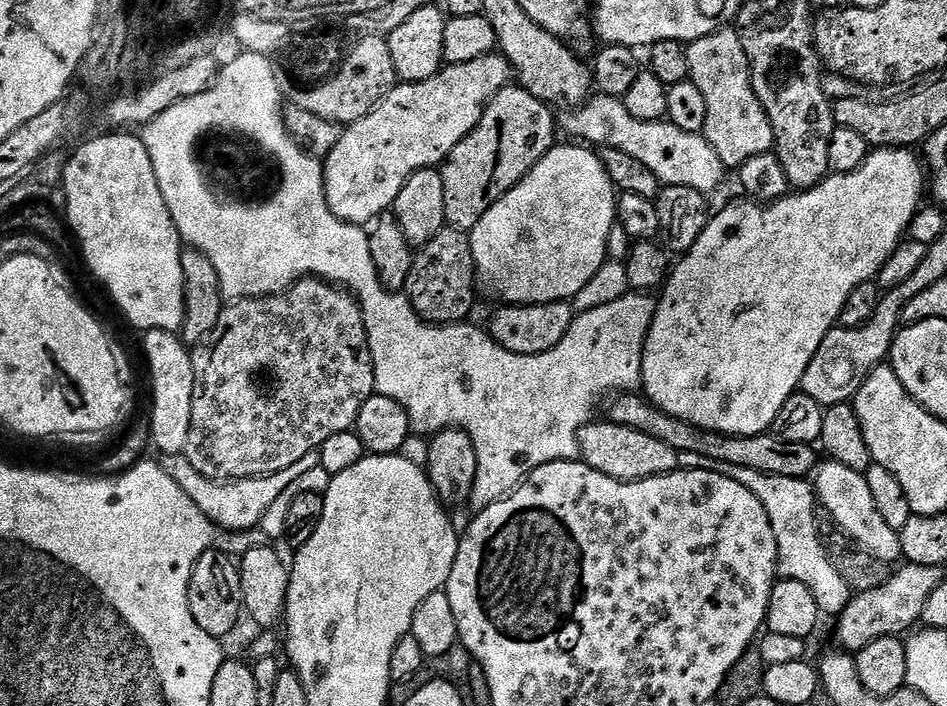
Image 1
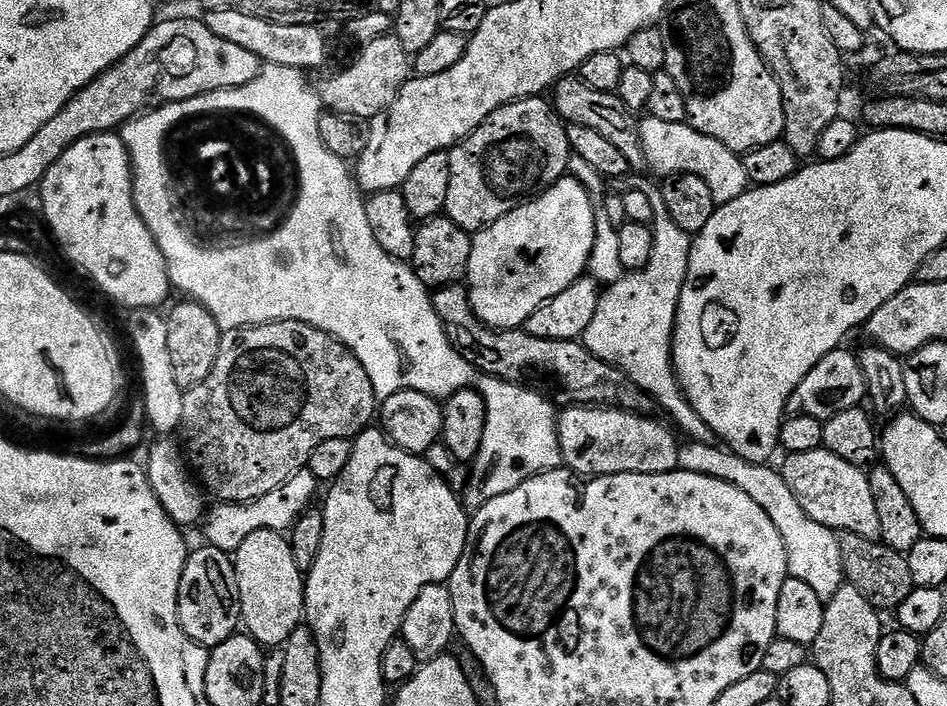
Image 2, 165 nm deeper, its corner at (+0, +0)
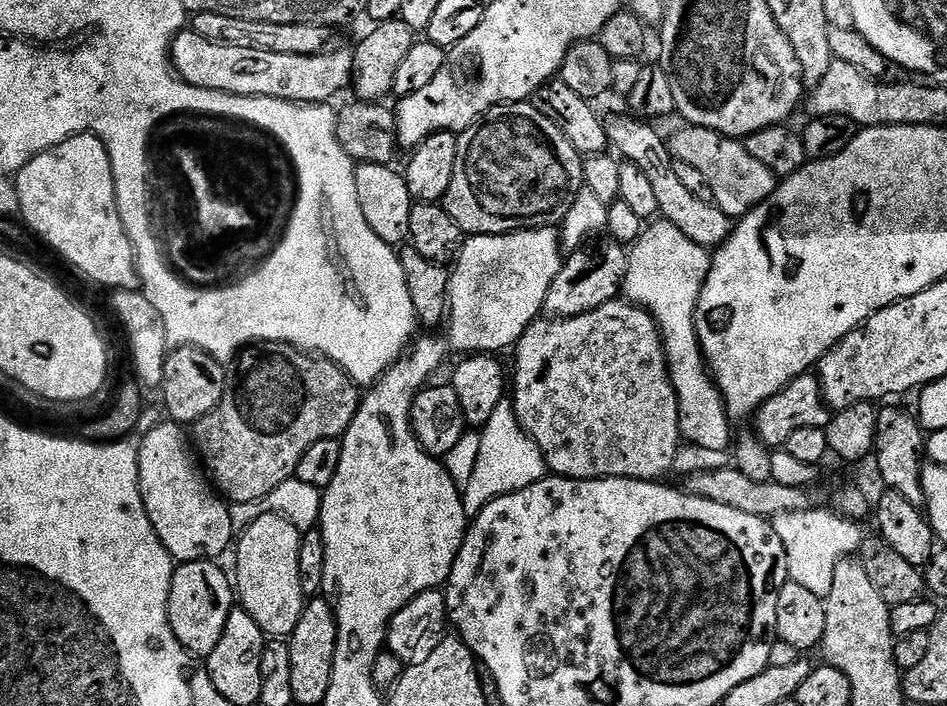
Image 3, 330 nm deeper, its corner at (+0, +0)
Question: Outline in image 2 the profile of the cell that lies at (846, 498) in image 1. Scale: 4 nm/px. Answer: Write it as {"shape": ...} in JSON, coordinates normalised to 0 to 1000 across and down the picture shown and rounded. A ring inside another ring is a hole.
{"shape":[[[868,632],[851,643],[832,643],[827,649],[826,673],[830,688],[838,694],[838,705],[843,705],[847,722],[851,722],[860,739],[868,739],[868,745],[884,755],[906,756],[916,765],[930,763],[926,718],[919,694],[918,670],[913,664],[889,654],[885,643],[876,643]]]}

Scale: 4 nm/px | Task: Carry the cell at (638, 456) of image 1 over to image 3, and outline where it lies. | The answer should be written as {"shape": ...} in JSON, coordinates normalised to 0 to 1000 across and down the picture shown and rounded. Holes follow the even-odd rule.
{"shape":[[[652,422],[606,450],[589,453],[586,450],[567,450],[558,463],[543,489],[545,499],[545,523],[539,527],[539,571],[547,592],[550,606],[558,619],[569,632],[574,653],[586,673],[596,674],[599,680],[637,680],[652,674],[655,680],[687,680],[690,683],[706,673],[712,660],[712,643],[718,635],[718,576],[714,568],[714,554],[705,537],[705,521],[701,501],[701,486],[697,480],[697,463],[693,453],[680,436],[663,429],[662,424]]]}

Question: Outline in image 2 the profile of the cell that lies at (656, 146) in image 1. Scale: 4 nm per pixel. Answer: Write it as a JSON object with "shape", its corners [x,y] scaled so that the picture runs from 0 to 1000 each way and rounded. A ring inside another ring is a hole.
{"shape":[[[681,163],[679,169],[675,171],[676,207],[680,214],[681,234],[685,239],[688,237],[691,242],[698,244],[698,251],[701,252],[720,246],[735,248],[746,258],[758,292],[775,286],[775,280],[790,271],[792,262],[785,225],[767,207],[762,207],[762,201],[733,184],[728,174],[698,173],[685,163]]]}

